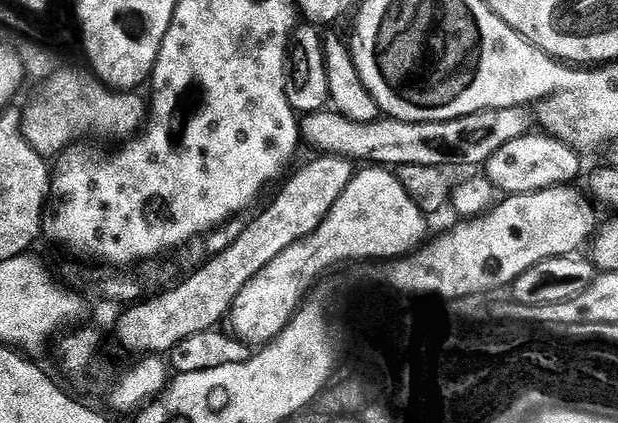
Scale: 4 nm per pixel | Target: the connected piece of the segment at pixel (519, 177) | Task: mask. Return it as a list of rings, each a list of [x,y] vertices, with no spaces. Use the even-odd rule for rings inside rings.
[[[527,134],[512,139],[492,154],[484,165],[485,179],[502,194],[528,194],[547,188],[564,186],[570,183],[580,172],[578,166],[579,153],[570,148],[562,140],[544,134]]]

